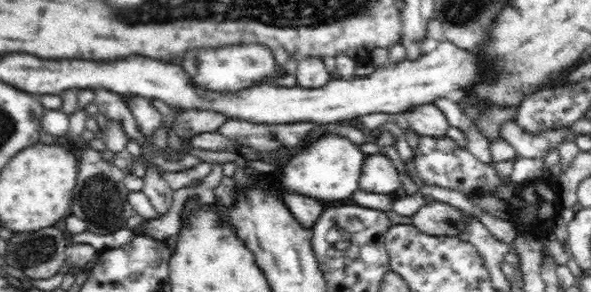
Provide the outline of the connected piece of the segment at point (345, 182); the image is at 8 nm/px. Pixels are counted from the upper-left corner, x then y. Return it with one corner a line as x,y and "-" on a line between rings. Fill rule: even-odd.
327,134
320,137
316,142
312,142
306,145
297,155
293,156
282,172
282,185
284,189
289,192
300,193
304,196
314,197
320,200
324,200
323,203
330,200
346,200
350,202
352,193
359,189
359,181
361,180
361,173
363,164
368,156
361,149
360,145
353,144
348,138
340,135

